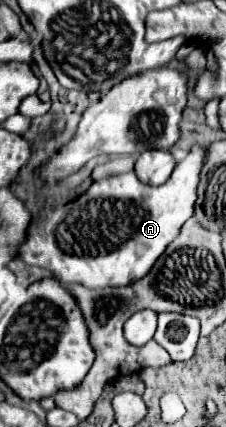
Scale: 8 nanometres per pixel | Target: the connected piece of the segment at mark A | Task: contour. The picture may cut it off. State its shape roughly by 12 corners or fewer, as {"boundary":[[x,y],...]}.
{"boundary":[[204,148],[156,188],[100,178],[18,254],[62,284],[144,278],[192,216]]}

